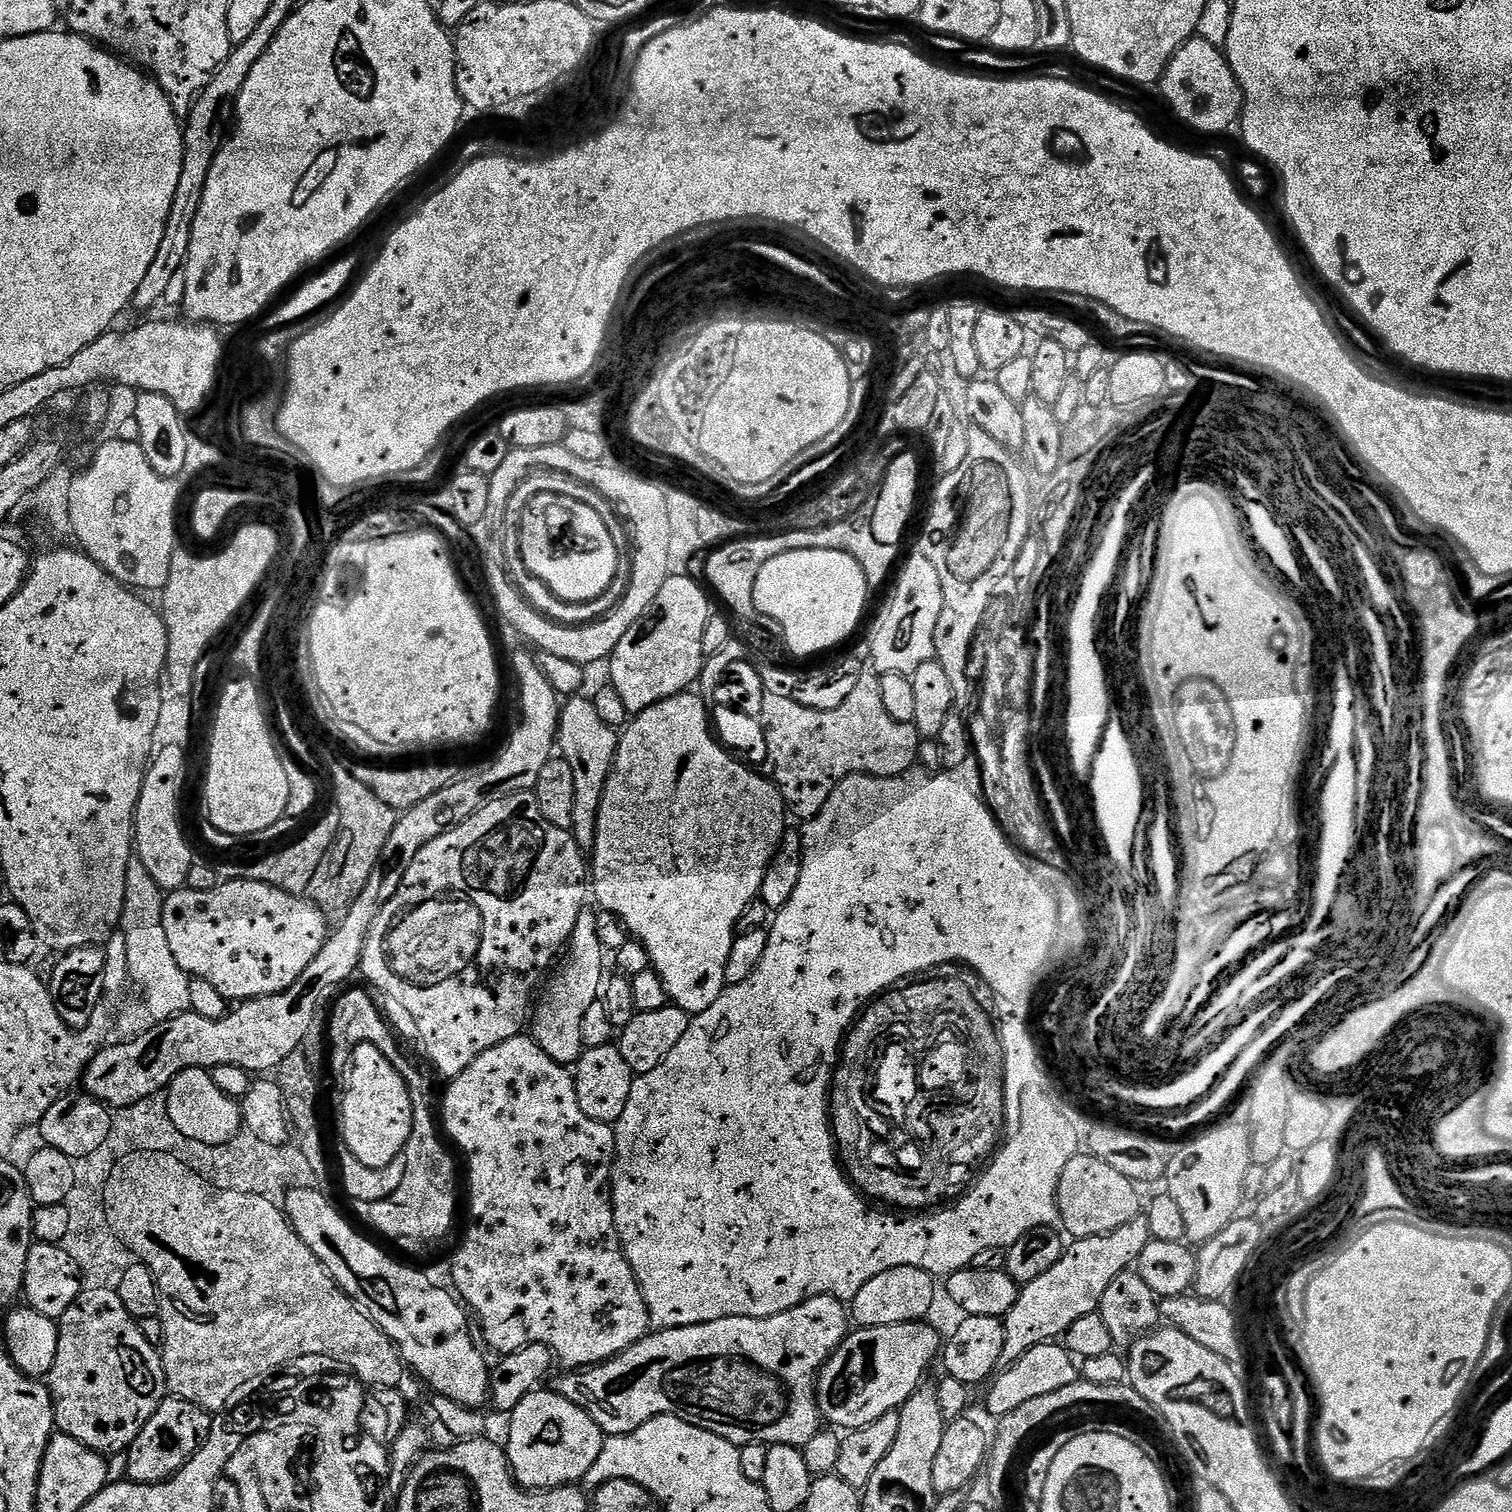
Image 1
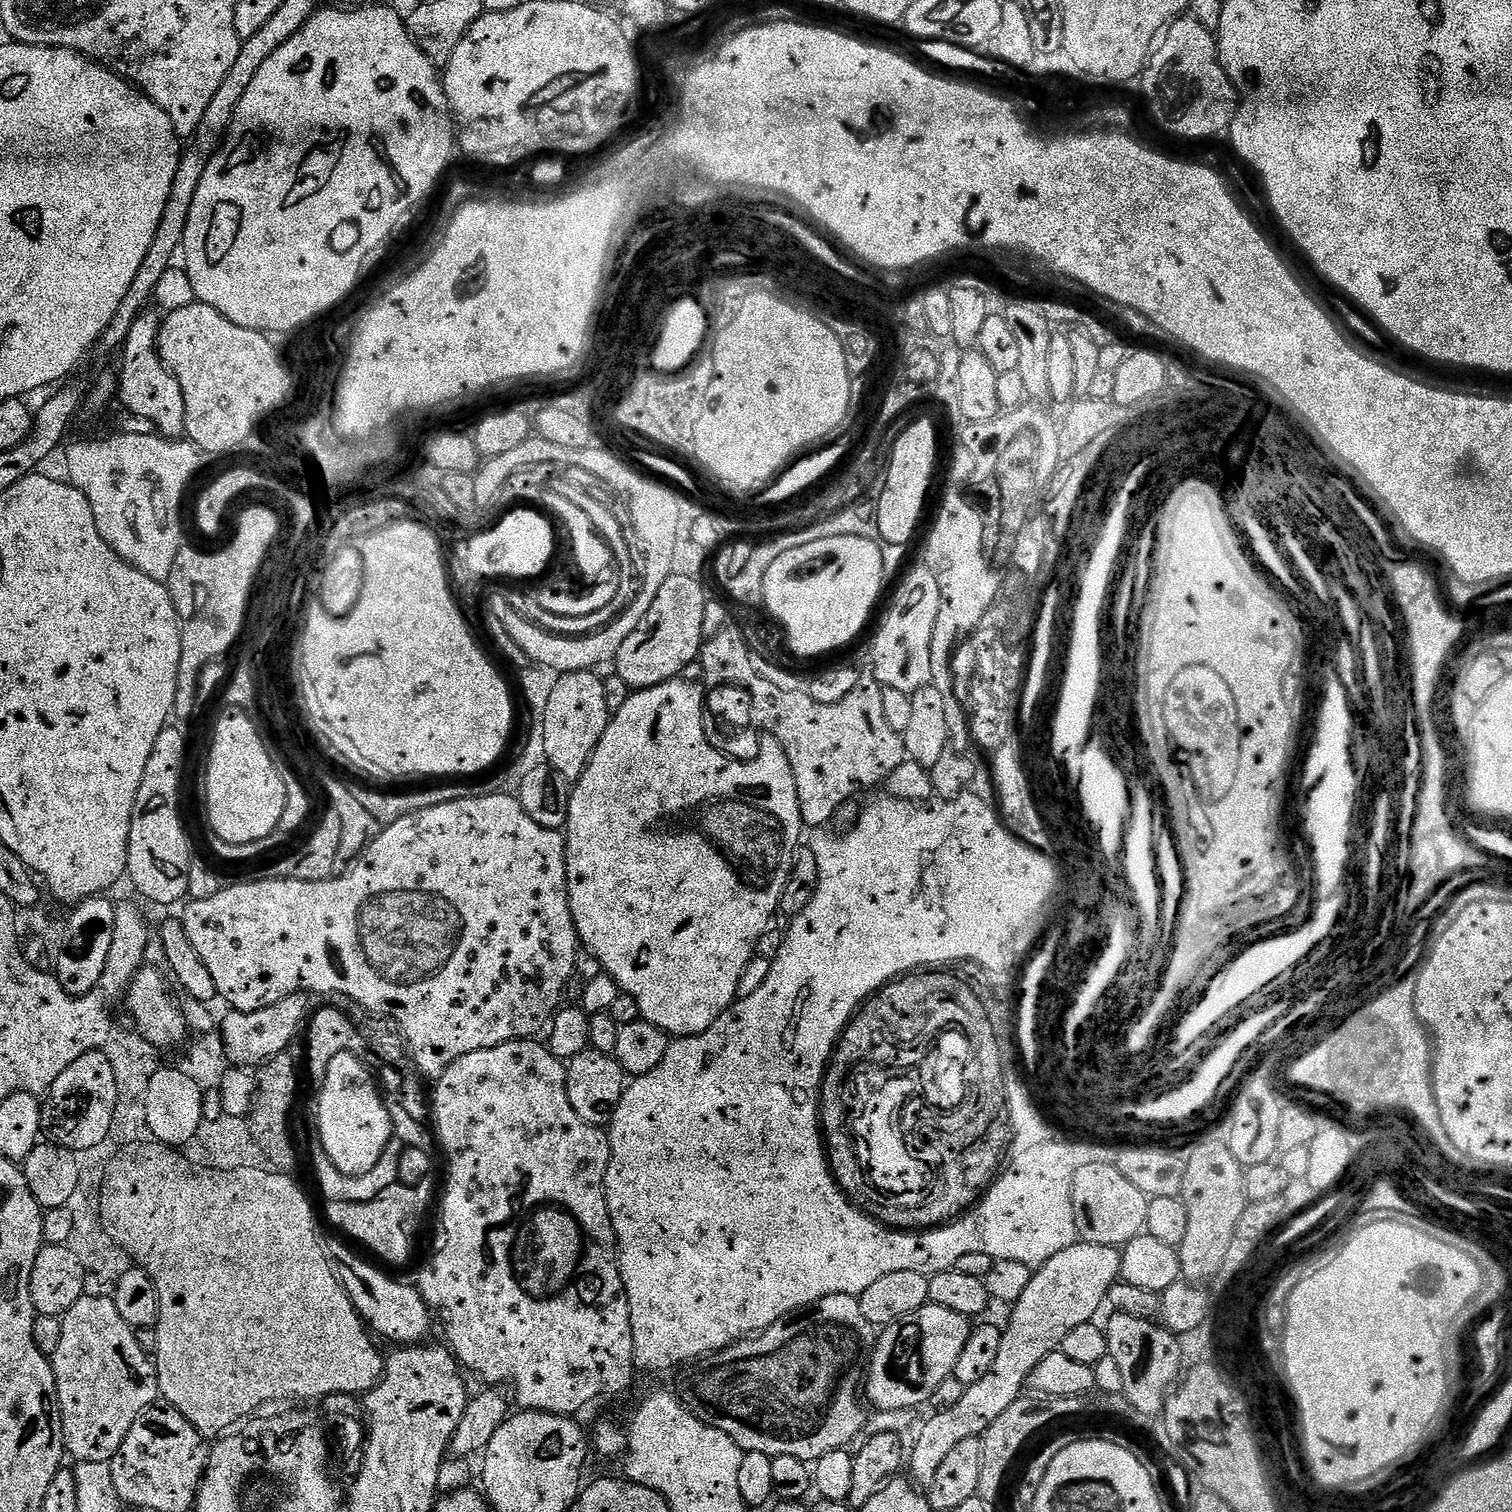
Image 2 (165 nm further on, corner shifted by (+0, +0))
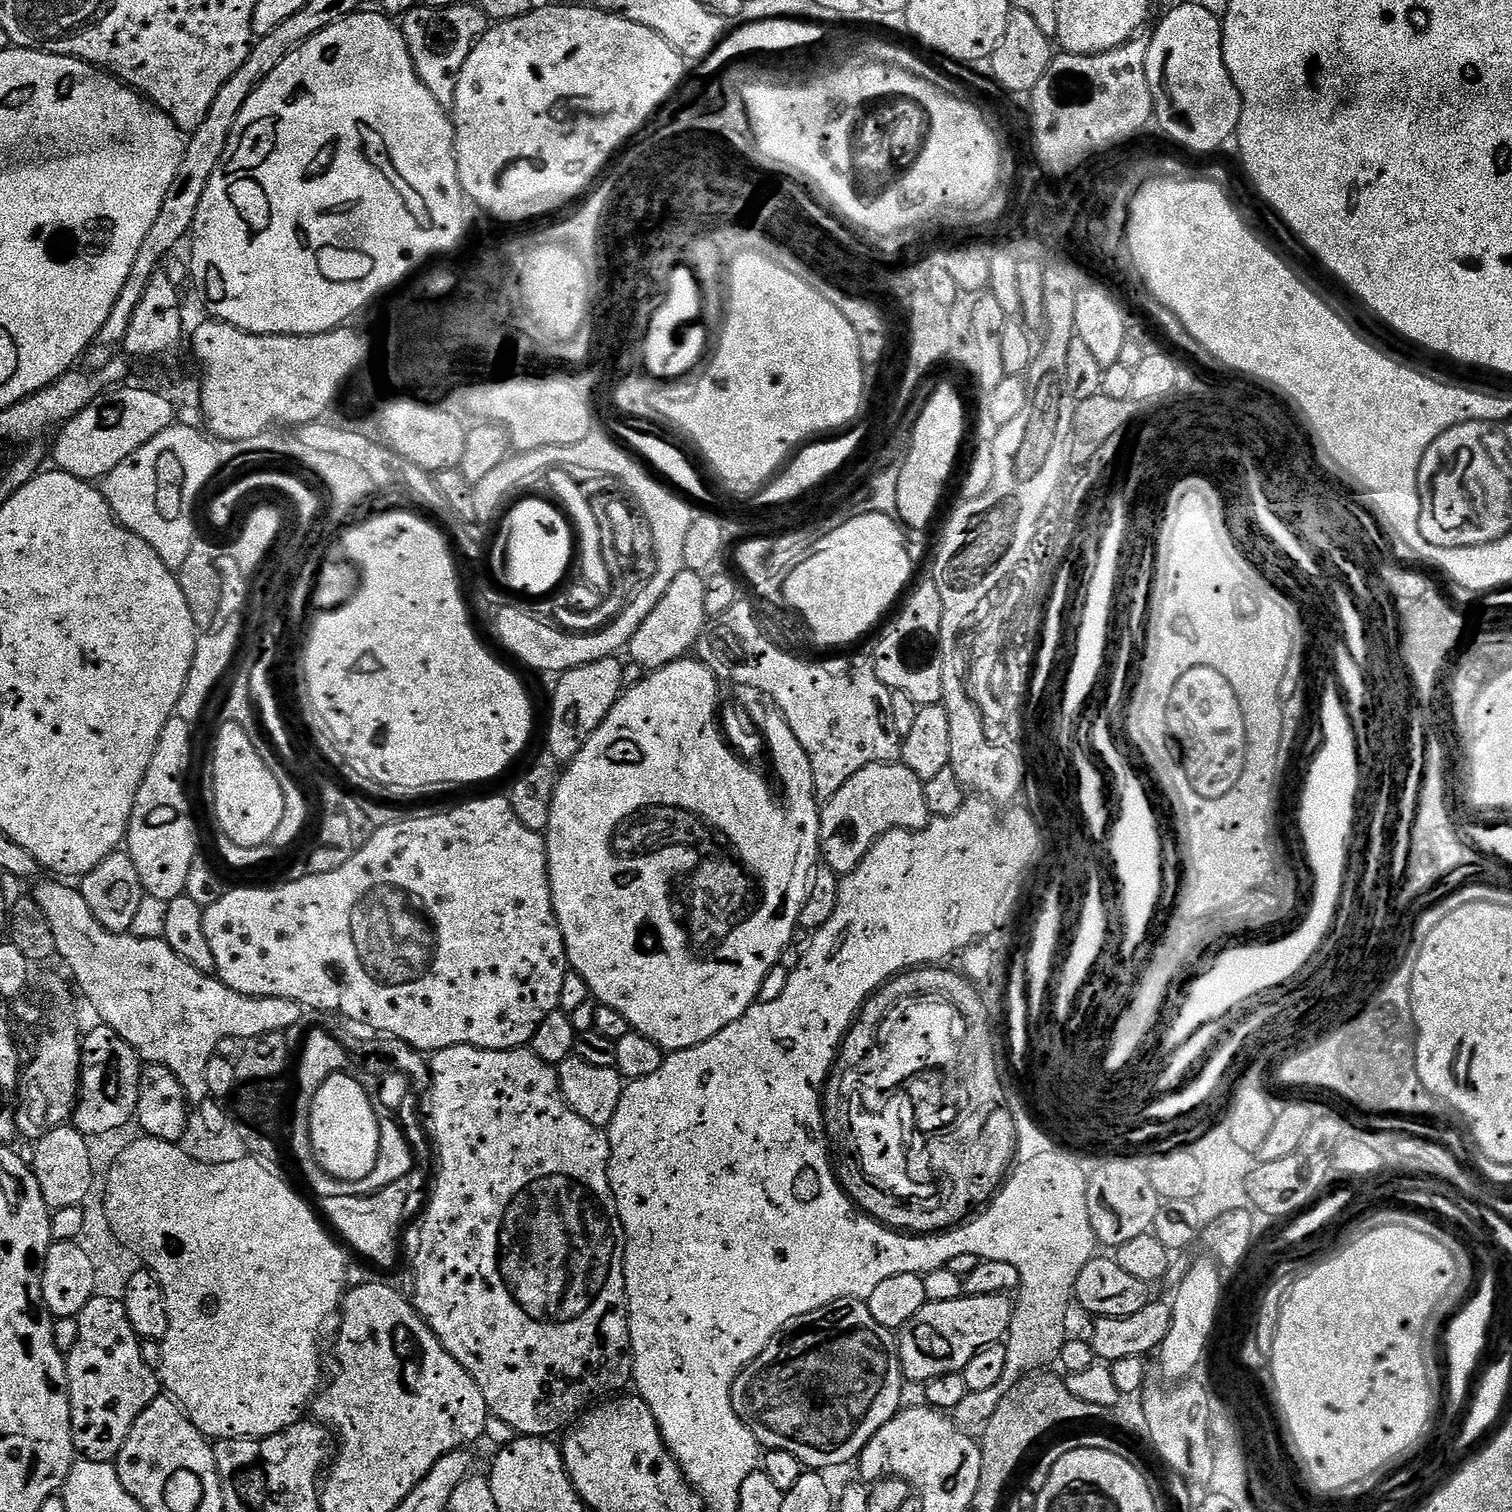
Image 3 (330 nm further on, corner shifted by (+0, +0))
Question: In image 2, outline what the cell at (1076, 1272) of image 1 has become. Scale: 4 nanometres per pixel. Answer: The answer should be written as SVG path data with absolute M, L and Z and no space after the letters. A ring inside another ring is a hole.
M1077 1242L1033 1271L1030 1286L1026 1286L1022 1298L1011 1305L1012 1317L1008 1328L1003 1329L1002 1346L990 1374L986 1374L982 1382L967 1385L954 1406L936 1410L921 1426L916 1441L910 1444L906 1468L912 1471L911 1479L921 1489L931 1489L936 1483L938 1470L942 1470L942 1462L946 1462L954 1446L983 1437L985 1430L994 1426L1001 1414L1006 1414L1006 1410L1025 1395L1034 1366L1057 1351L1070 1330L1097 1319L1100 1307L1105 1307L1108 1292L1120 1280L1120 1254L1119 1247Z

